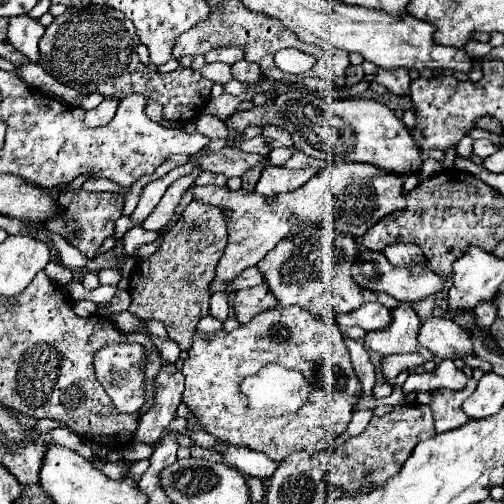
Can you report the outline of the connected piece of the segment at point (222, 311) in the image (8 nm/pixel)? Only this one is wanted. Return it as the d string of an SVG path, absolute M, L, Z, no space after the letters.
M220 294L220 298L210 300L210 312L208 312L208 316L216 318L220 322L226 322L226 318L228 318L228 296L226 294L224 296Z

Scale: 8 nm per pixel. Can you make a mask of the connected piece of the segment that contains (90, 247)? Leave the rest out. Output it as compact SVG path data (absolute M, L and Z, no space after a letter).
M78 190L78 192L70 192L70 194L60 194L58 204L62 204L62 208L66 208L66 216L74 216L74 224L78 224L78 232L82 232L82 236L78 236L78 244L74 244L74 248L78 248L88 260L94 260L100 246L104 244L104 240L108 236L114 236L114 222L122 216L124 196L114 194L114 192Z

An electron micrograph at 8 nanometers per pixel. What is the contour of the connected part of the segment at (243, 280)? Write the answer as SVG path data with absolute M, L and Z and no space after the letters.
M252 266L252 268L248 268L248 270L244 270L236 280L234 280L234 292L236 290L242 290L242 288L250 288L250 286L256 286L256 284L260 284L262 282L262 274L260 274L260 270L256 268L256 266Z

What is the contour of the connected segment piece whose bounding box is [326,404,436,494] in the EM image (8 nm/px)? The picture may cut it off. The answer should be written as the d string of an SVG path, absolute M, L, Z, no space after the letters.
M394 406L394 410L386 416L372 416L368 428L362 434L346 440L342 446L336 448L326 470L326 482L344 488L348 494L356 494L360 488L384 484L400 470L416 444L426 438L432 438L434 434L434 420L428 406Z

